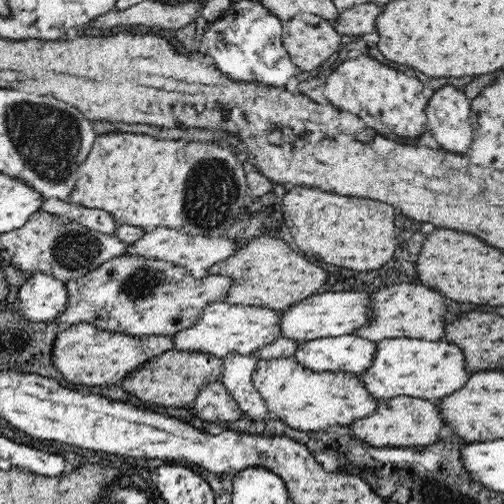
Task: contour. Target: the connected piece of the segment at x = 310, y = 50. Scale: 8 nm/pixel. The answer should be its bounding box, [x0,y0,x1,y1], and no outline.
[281,13,340,72]

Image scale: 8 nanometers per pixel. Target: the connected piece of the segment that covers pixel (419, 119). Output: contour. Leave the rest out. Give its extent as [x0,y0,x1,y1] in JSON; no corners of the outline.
[324,54,428,138]

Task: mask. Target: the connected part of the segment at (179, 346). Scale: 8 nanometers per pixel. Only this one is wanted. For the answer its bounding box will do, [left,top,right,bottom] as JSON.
[172,301,280,358]

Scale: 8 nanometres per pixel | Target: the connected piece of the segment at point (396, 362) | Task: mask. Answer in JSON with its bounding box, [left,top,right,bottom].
[358,338,470,401]

